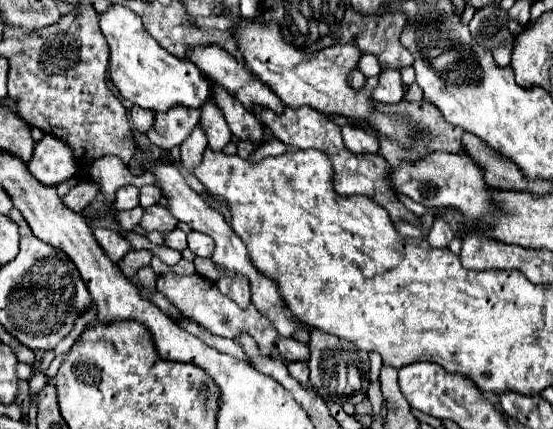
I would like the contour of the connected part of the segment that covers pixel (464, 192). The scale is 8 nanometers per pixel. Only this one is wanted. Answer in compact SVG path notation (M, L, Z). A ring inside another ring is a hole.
M426 152L426 156L414 162L402 162L396 170L390 170L390 184L396 194L406 194L426 208L454 206L468 218L480 218L482 214L492 212L492 198L486 192L482 170L468 156Z

